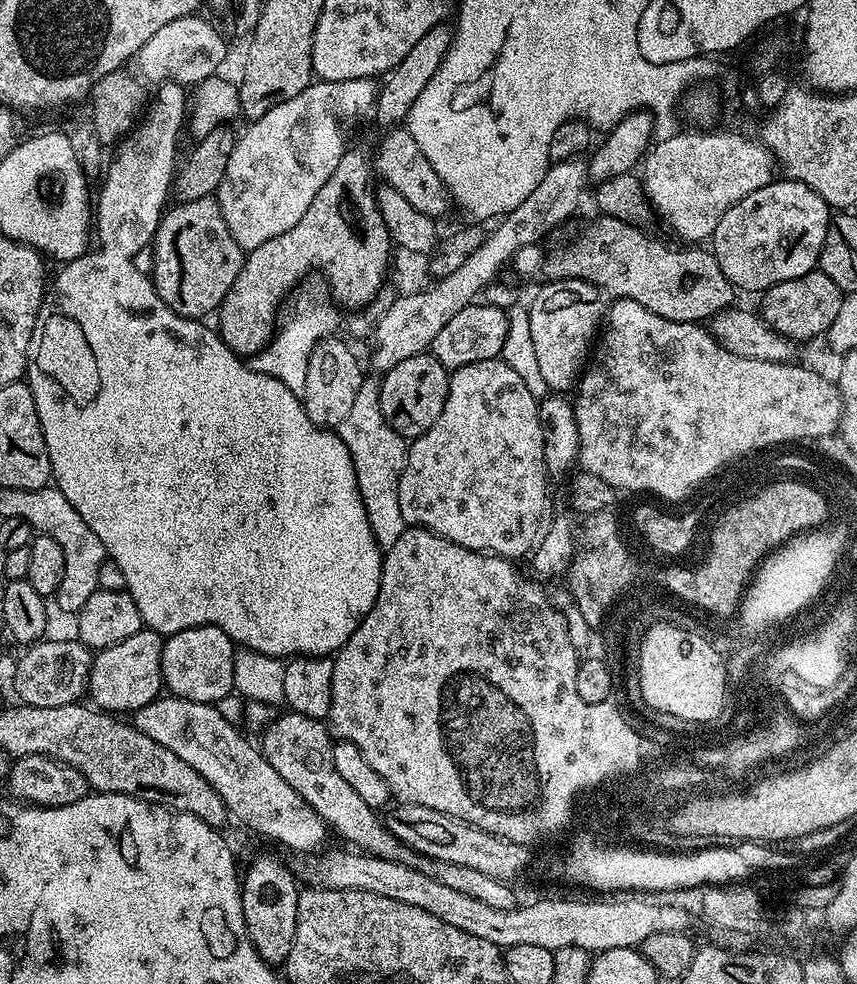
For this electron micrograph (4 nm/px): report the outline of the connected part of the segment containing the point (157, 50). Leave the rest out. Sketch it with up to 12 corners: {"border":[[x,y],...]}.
{"border":[[193,14],[166,22],[134,57],[156,86],[197,86],[228,48]]}

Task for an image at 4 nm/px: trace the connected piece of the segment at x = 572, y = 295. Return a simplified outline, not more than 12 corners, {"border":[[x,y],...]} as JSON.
{"border":[[550,280],[529,305],[548,388],[578,383],[606,314],[585,280]]}

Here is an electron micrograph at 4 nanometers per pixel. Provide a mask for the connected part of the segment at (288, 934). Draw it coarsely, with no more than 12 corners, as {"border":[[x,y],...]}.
{"border":[[276,858],[242,872],[242,918],[268,964],[294,946],[301,889]]}

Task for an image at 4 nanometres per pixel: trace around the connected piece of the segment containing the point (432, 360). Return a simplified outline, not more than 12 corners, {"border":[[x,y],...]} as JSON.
{"border":[[431,354],[379,381],[380,405],[408,442],[446,406],[449,369]]}

